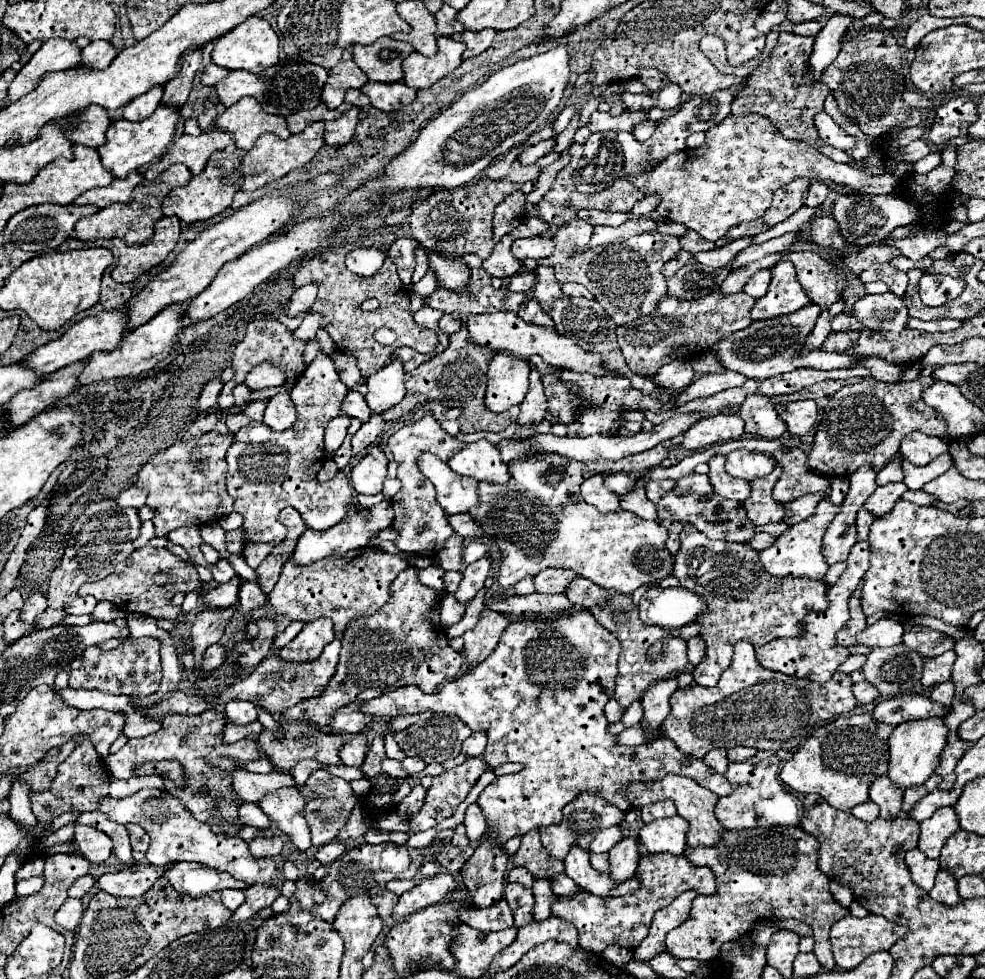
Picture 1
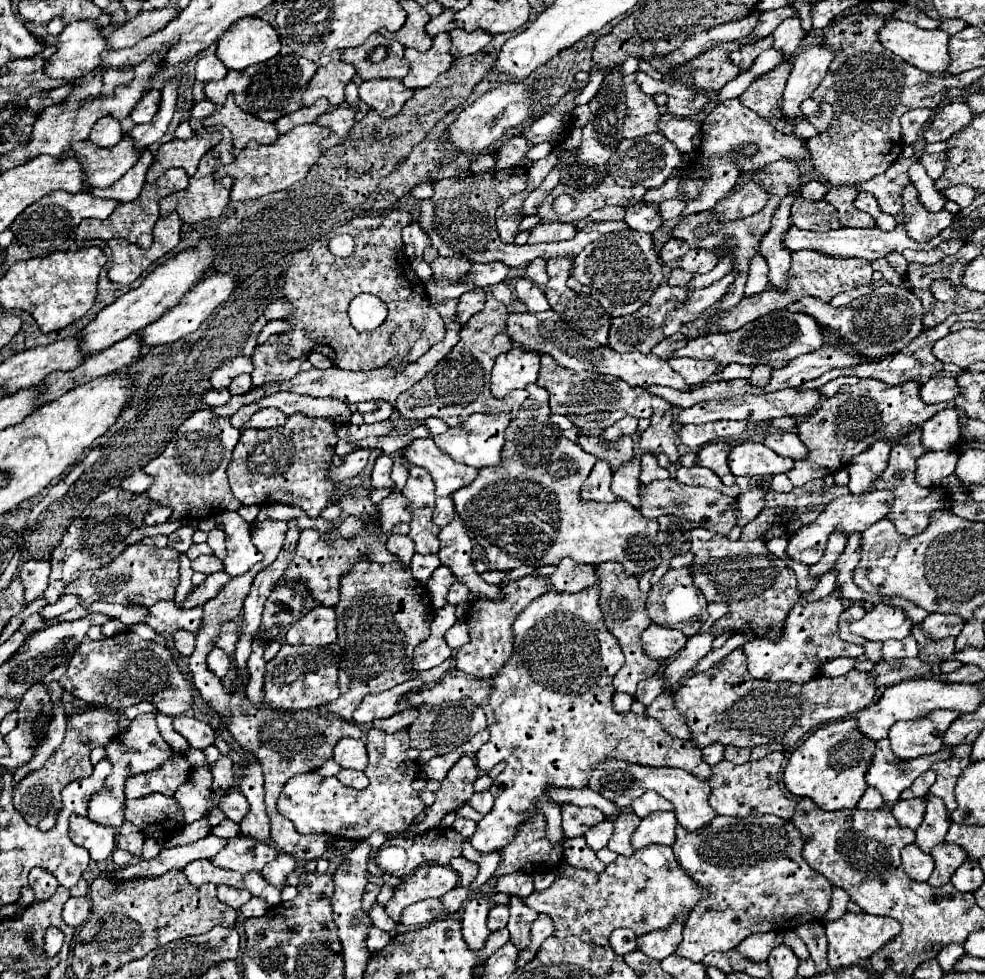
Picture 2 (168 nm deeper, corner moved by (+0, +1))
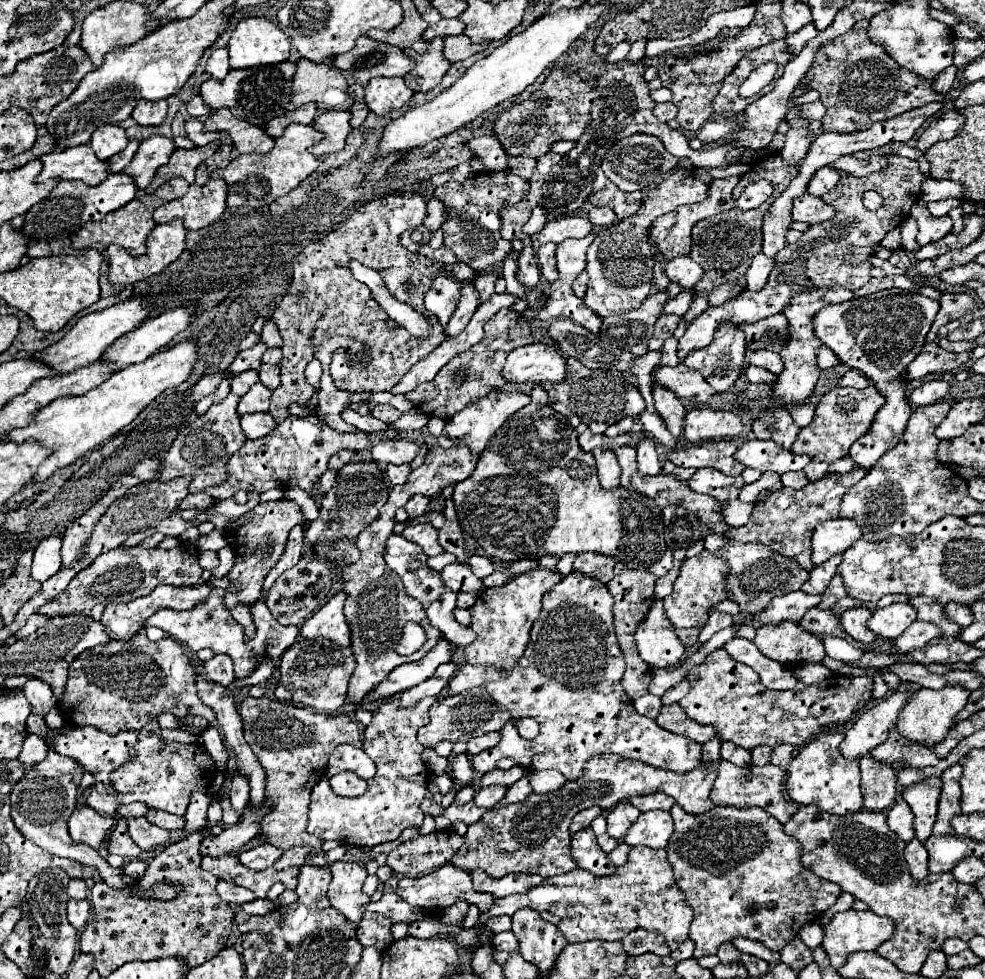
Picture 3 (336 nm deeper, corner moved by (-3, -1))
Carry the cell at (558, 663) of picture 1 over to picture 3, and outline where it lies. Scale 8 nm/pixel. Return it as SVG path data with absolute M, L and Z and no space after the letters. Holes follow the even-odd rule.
M571 572L565 576L551 592L543 596L543 610L539 618L535 620L531 628L529 646L525 648L525 654L515 664L515 668L507 674L499 674L495 668L481 668L481 666L463 666L457 670L457 674L451 678L447 686L447 694L461 694L471 688L483 688L491 694L495 704L511 714L511 720L503 726L501 740L491 750L485 750L477 756L473 756L473 768L480 773L487 773L497 768L497 762L501 758L513 758L517 766L523 770L535 772L535 770L559 770L567 780L579 778L583 774L583 766L587 760L591 760L595 754L601 752L619 752L625 758L641 760L649 766L687 774L689 770L695 770L701 764L701 744L671 734L657 726L651 718L641 716L635 712L631 698L625 694L621 686L621 678L625 672L623 652L617 644L615 630L613 630L613 598L607 590L607 586L595 578ZM523 716L531 716L539 722L539 736L525 740L517 732L517 720Z

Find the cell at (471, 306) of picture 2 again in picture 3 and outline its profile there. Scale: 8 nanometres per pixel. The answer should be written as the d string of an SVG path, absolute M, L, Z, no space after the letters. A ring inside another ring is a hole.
M493 272L479 274L479 278L475 280L475 290L479 292L479 302L487 302L487 298L491 298L491 294L495 292L495 280L497 280L497 276Z

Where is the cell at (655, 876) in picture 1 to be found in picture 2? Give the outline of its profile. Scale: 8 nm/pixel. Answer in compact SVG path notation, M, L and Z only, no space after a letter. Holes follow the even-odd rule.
M646 846L646 848L634 850L634 854L628 858L618 856L618 860L608 864L606 870L600 874L566 864L566 868L556 876L550 888L542 892L534 890L530 896L524 896L524 904L552 918L556 938L566 938L574 934L574 936L580 936L584 942L604 946L610 940L610 932L614 932L616 928L632 928L638 936L642 936L654 930L670 928L674 920L680 920L682 924L686 924L688 914L692 912L692 908L696 906L702 894L704 890L682 868L678 868L678 860L670 846Z

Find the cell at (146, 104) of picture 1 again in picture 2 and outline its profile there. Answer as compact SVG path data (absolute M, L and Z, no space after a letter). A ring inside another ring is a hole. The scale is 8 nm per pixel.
M160 90L146 92L146 94L142 96L142 100L136 104L136 108L132 110L130 118L132 118L136 124L146 124L148 120L154 118L154 114L158 112L158 106L160 106Z

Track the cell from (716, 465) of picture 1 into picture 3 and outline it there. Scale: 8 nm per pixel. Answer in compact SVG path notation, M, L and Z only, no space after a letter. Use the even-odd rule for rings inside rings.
M719 440L719 442L703 442L703 444L693 444L689 448L677 448L669 452L669 460L675 466L683 468L715 468L727 476L737 476L743 472L743 466L733 458L737 452L735 442L729 440Z

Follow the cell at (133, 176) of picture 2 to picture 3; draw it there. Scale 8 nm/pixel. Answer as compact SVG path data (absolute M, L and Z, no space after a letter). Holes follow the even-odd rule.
M151 136L141 142L141 146L135 152L133 160L129 162L127 170L121 170L121 172L131 176L133 182L137 184L137 188L143 192L151 184L157 168L167 164L173 150L175 150L173 140L169 140L165 136Z

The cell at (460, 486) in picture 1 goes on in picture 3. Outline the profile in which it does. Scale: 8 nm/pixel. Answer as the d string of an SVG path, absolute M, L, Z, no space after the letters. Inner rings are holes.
M381 440L373 446L371 454L375 462L383 462L383 464L405 464L411 462L419 450L425 448L427 452L431 450L431 446L421 444L421 442L413 442L413 440Z

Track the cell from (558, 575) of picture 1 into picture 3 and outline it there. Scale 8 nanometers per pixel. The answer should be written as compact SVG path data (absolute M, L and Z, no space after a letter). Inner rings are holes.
M577 554L573 562L573 572L587 574L591 578L597 578L599 582L607 584L613 578L613 566L615 560L607 558L603 554Z

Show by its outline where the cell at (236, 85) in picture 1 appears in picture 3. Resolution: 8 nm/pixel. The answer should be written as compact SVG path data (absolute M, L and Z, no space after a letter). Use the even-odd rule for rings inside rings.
M281 62L271 66L255 66L243 70L229 70L225 80L207 80L201 84L201 98L203 102L217 110L229 108L235 118L247 120L255 126L265 126L269 120L287 112L287 102L291 100L291 82L295 76L297 64L295 62Z

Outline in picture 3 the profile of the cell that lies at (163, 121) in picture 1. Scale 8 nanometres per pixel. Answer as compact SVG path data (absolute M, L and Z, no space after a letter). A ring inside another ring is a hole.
M89 144L45 154L39 160L43 162L43 172L37 176L37 182L45 182L49 178L65 178L81 180L87 186L99 186L109 176L107 162L99 160Z

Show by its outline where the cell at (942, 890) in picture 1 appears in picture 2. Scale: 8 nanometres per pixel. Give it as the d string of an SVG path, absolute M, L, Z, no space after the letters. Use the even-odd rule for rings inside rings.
M938 844L936 848L932 848L932 858L934 858L934 872L932 876L928 878L928 884L932 884L934 888L950 882L954 870L968 858L966 856L966 850L958 844Z

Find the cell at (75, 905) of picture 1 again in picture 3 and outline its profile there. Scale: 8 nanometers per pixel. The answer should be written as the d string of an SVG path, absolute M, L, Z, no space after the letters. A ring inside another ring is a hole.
M69 900L67 902L67 916L69 916L69 922L73 928L81 930L89 916L91 916L91 906L87 900Z

